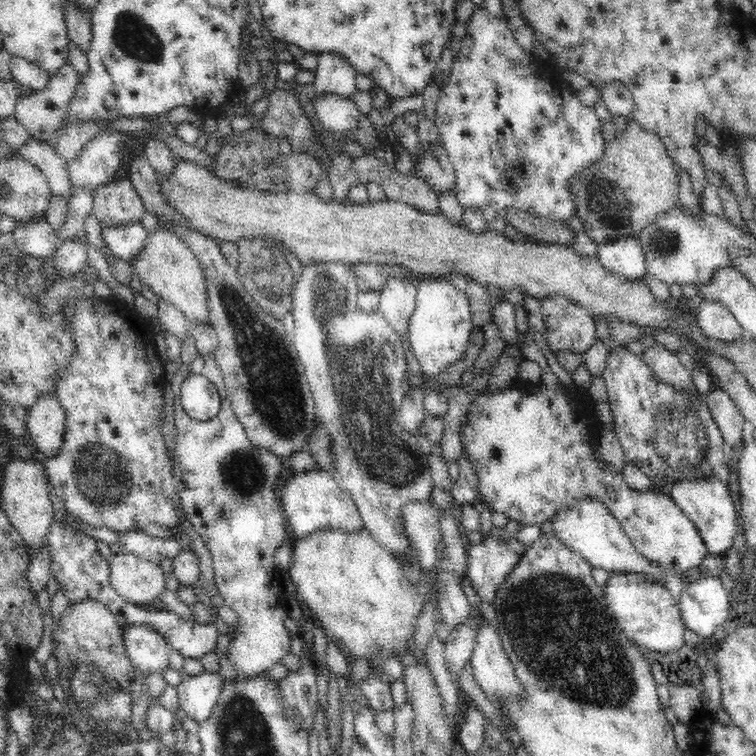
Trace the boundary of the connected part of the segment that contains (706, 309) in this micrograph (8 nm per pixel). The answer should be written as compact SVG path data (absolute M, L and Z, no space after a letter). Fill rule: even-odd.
M703 302L695 312L698 325L708 339L733 342L744 334L734 313L720 302Z

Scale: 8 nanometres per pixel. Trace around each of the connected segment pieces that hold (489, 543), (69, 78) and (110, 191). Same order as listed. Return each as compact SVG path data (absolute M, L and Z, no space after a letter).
M513 528L509 531L508 542L502 542L491 535L481 544L469 546L467 550L467 567L464 573L476 594L491 604L496 600L498 589L504 584L505 578L528 550L513 537Z
M65 63L58 74L55 74L49 80L46 88L41 91L33 91L28 96L24 95L17 100L14 117L17 122L29 131L30 138L49 141L56 134L56 130L60 128L60 122L66 114L66 108L70 104L70 100L74 98L74 90L79 82L79 74L69 63Z
M118 178L95 190L91 214L104 225L139 223L146 212L142 197L128 178Z

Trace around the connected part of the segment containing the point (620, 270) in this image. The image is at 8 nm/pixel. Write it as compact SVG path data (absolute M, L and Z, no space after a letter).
M626 236L597 247L597 256L606 271L628 281L645 281L648 264L636 236Z

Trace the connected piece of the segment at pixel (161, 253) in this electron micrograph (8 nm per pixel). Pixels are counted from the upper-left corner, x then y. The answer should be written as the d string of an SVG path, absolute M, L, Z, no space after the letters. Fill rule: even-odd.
M158 228L150 233L145 249L130 264L141 285L148 286L158 297L173 303L185 315L188 323L210 325L208 282L202 263L194 251L172 230Z

